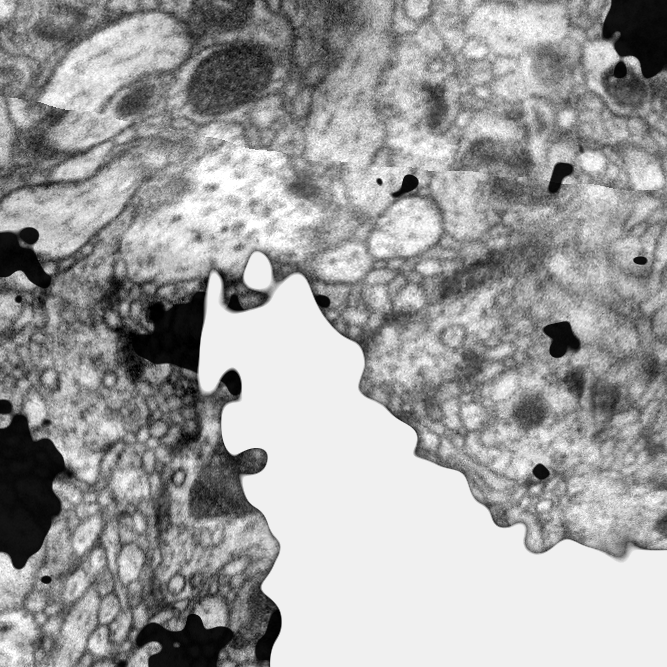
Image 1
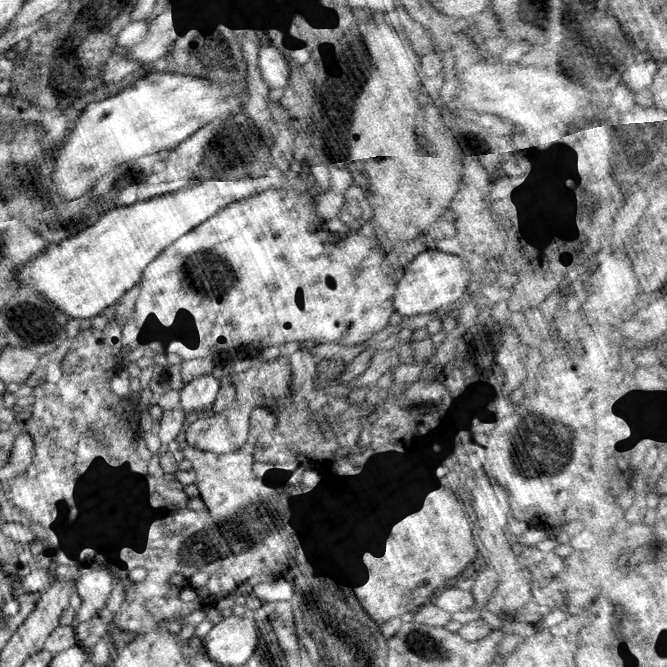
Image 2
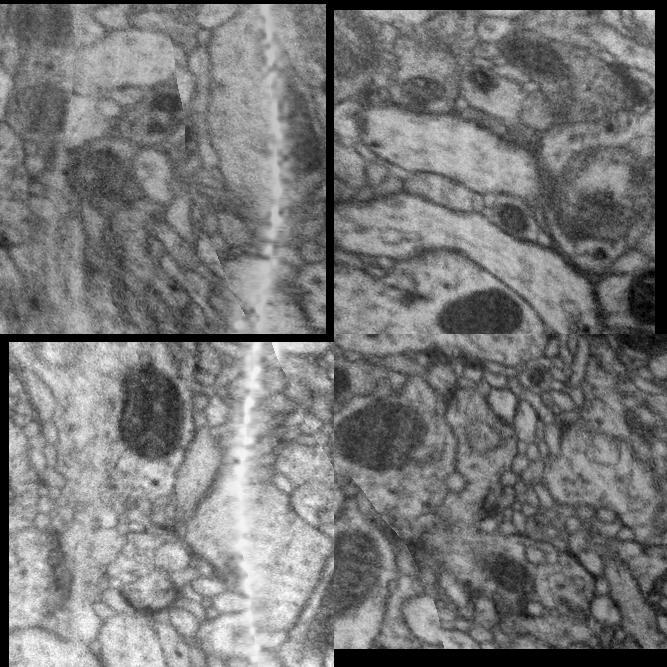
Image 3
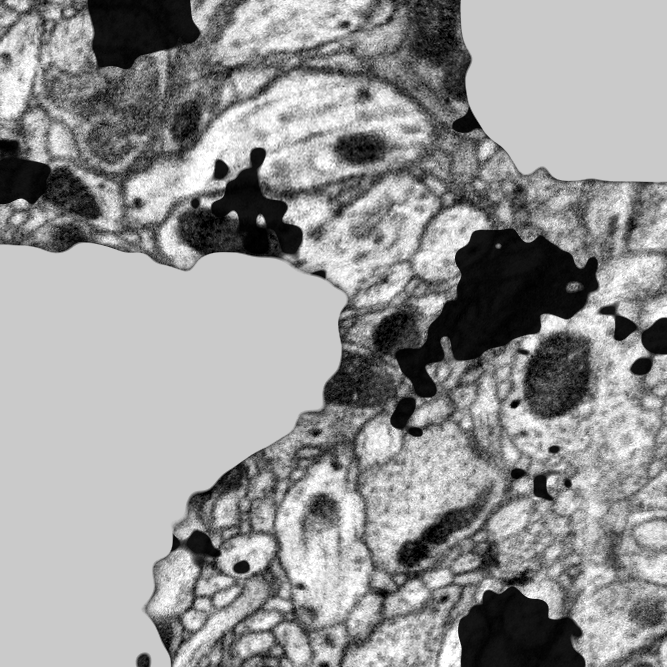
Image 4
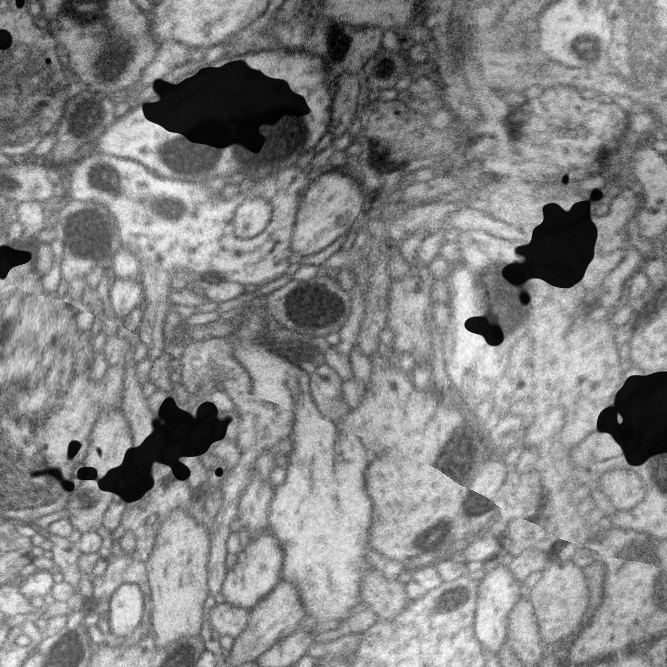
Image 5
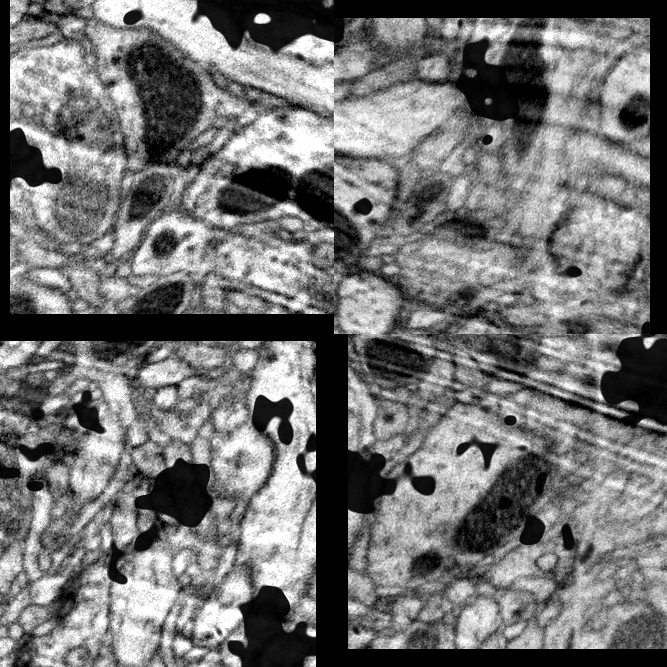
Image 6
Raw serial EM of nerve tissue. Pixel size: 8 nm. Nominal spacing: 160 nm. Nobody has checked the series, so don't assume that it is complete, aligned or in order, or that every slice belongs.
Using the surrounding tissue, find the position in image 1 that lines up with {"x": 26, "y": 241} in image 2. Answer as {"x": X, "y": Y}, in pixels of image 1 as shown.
{"x": 16, "y": 184}

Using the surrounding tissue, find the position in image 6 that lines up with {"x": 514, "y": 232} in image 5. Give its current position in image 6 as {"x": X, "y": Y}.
{"x": 577, "y": 336}

